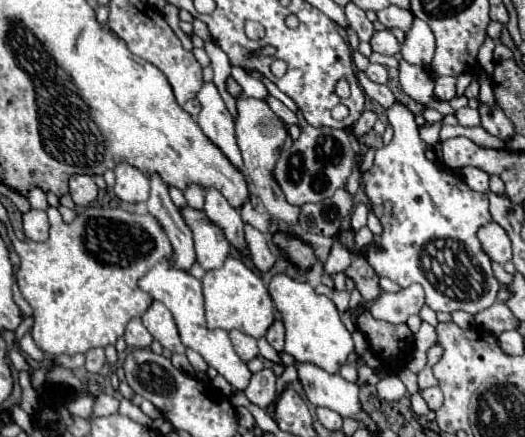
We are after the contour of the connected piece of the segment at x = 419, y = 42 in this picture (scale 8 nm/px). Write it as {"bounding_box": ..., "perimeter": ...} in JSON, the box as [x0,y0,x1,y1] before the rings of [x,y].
{"bounding_box":[402,18,434,68],"perimeter":[[[414,18],[402,44],[402,58],[410,64],[428,68],[432,56],[434,56],[434,34],[426,22]]]}

